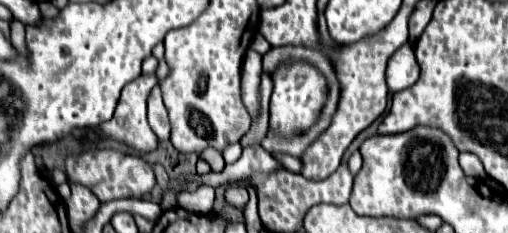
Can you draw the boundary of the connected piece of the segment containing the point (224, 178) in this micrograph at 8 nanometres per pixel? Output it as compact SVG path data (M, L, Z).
M256 146L256 148L246 148L242 152L240 160L226 166L224 172L220 172L220 174L208 172L204 176L196 174L194 178L200 178L202 184L216 188L216 186L222 186L222 184L238 184L242 180L248 180L254 174L272 174L272 172L282 170L282 168L284 166L272 154L266 154L260 146Z

